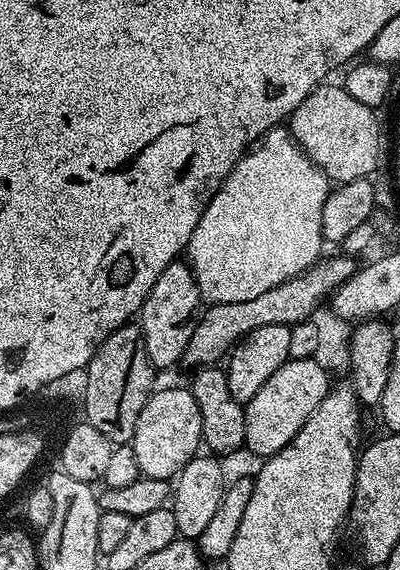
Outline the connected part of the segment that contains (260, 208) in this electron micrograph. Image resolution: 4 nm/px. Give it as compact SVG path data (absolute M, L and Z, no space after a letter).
M281 125L272 128L264 134L264 138L249 150L247 155L242 156L236 163L236 168L224 179L224 184L216 190L210 205L202 213L194 233L190 237L186 248L186 259L192 269L192 276L196 279L196 284L200 290L200 298L205 304L213 303L237 303L238 301L251 301L253 297L259 297L261 293L266 293L266 289L274 289L282 285L290 277L300 275L308 268L312 267L321 258L320 246L325 246L326 240L322 233L322 205L326 205L326 197L330 190L330 180L325 175L322 168L314 162L303 149L297 145L292 137L291 130L287 126Z

